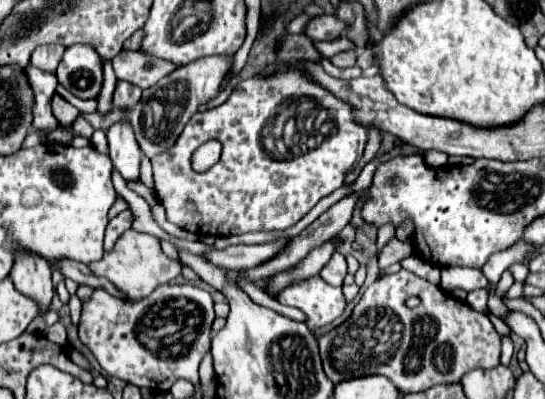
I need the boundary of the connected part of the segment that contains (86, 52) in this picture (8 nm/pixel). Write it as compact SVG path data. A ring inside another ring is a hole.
M93 45L67 47L63 61L57 67L57 79L73 95L93 99L101 91L101 55Z

